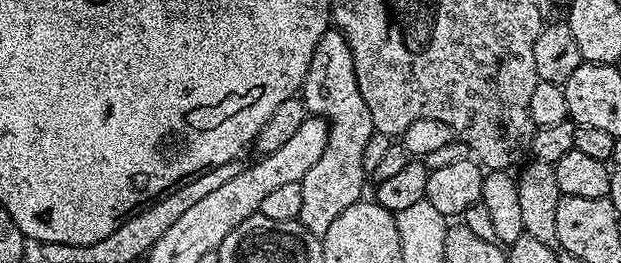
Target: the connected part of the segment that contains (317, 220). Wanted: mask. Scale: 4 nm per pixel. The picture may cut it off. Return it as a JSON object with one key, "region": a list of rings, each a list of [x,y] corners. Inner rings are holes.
{"region":[[[331,27],[315,43],[315,51],[311,55],[311,67],[307,67],[307,75],[301,84],[299,94],[305,103],[306,110],[329,122],[329,138],[327,148],[315,167],[307,171],[301,180],[303,204],[297,220],[311,235],[324,238],[327,227],[359,200],[362,200],[367,174],[363,167],[363,151],[367,148],[367,139],[373,134],[371,111],[359,91],[359,83],[355,75],[355,63],[351,55],[351,47],[340,29]]]}

